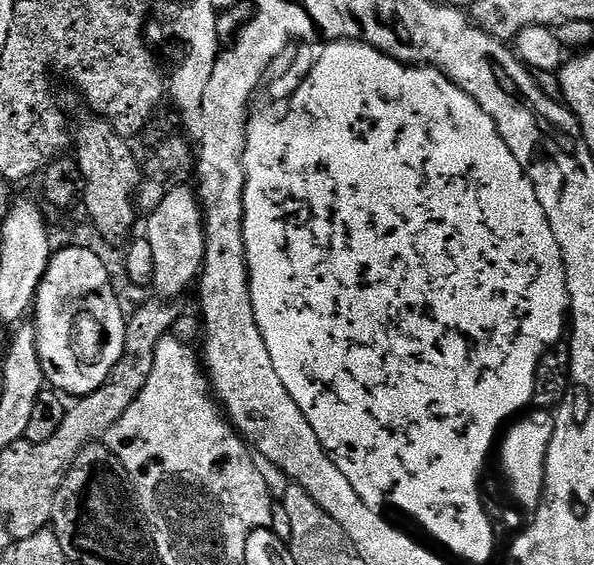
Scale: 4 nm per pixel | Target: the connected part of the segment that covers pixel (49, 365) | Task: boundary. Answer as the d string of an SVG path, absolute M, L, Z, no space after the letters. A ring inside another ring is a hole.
M82 245L56 250L45 277L39 282L33 319L34 315L43 377L54 390L67 397L82 397L106 383L125 349L128 316L123 314L106 265L97 253Z

